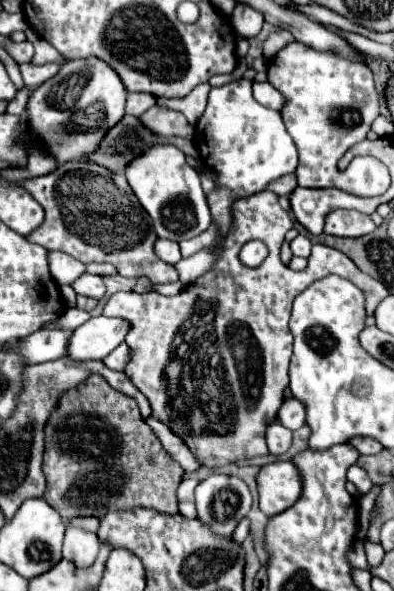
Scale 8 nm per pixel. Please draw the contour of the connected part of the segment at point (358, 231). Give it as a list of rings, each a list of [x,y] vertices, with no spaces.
[[[339,209],[339,211],[331,211],[331,215],[327,215],[323,231],[327,235],[337,235],[337,237],[361,237],[361,235],[375,231],[375,227],[377,225],[371,221],[369,215]]]

